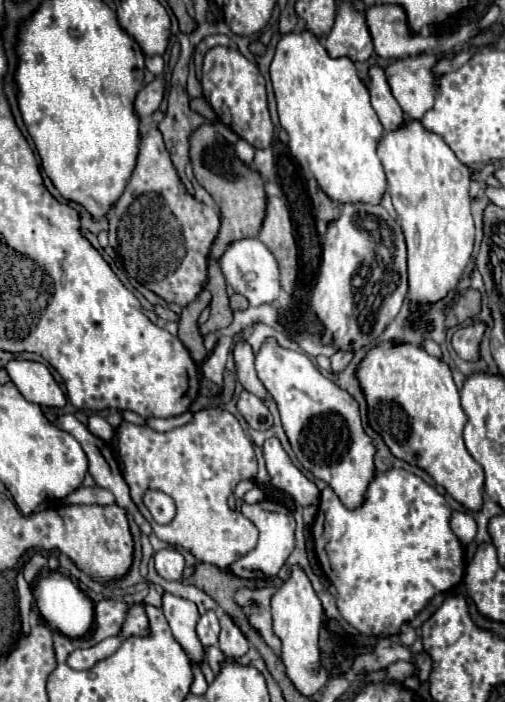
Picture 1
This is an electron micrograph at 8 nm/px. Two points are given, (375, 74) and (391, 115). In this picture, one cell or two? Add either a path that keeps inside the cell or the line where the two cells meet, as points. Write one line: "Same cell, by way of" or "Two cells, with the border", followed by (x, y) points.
Same cell, by way of (387, 95)

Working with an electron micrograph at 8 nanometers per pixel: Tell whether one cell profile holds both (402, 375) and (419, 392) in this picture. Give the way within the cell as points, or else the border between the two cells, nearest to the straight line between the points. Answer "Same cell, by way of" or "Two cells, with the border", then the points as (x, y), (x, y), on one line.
Same cell, by way of (399, 389)

